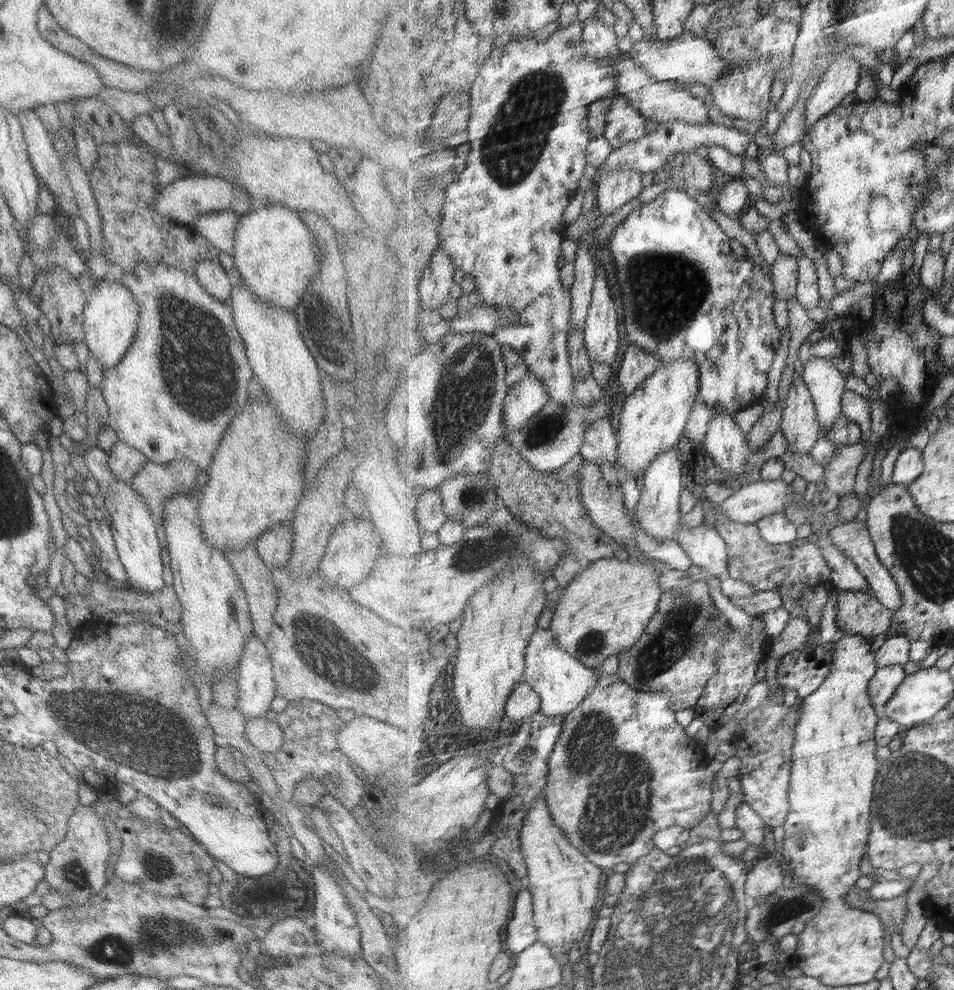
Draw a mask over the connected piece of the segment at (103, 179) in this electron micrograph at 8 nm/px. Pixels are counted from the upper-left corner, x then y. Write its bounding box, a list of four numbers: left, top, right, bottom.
[88,143,219,275]

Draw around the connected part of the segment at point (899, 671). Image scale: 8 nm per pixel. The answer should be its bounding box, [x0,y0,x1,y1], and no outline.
[869,664,908,716]

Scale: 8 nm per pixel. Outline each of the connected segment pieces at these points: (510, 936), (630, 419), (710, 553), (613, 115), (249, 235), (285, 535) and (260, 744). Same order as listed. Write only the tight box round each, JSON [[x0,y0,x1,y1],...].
[[506,884,538,956],[615,358,700,479],[675,524,729,578],[603,95,651,149],[230,204,317,312],[253,522,292,571],[244,717,283,755]]

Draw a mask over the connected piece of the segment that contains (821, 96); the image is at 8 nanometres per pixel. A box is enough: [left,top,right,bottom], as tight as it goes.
[805,55,862,132]

